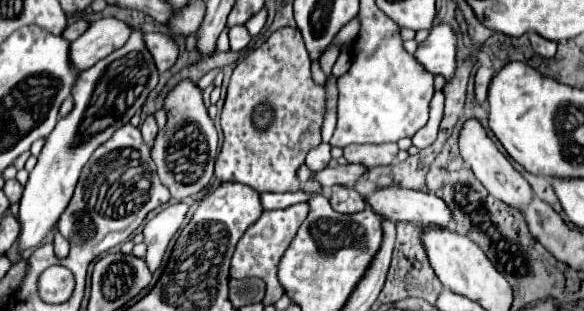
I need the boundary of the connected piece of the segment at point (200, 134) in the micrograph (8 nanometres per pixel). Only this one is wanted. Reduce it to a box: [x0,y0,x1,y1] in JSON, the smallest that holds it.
[152,80,218,200]

